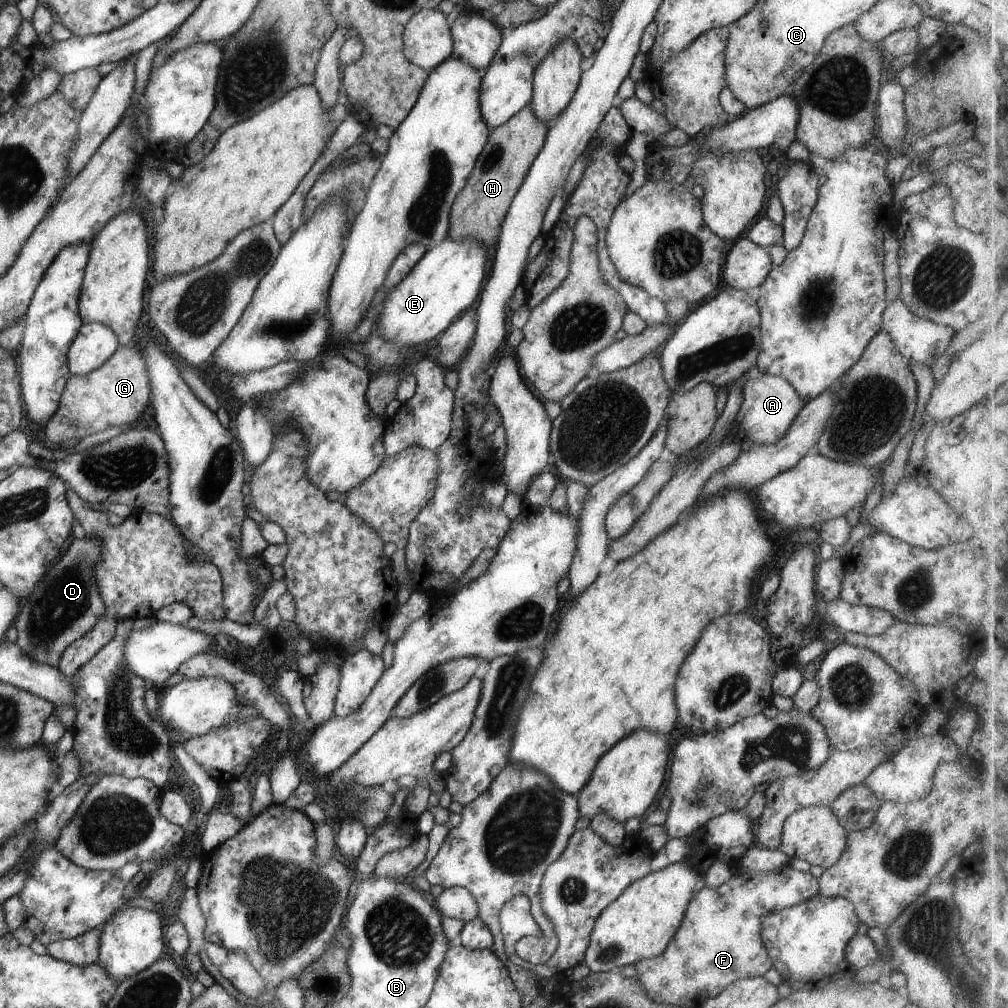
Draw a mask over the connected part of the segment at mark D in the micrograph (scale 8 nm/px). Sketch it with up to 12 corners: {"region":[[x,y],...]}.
{"region":[[72,541],[23,600],[16,644],[57,668],[103,617],[101,544]]}

